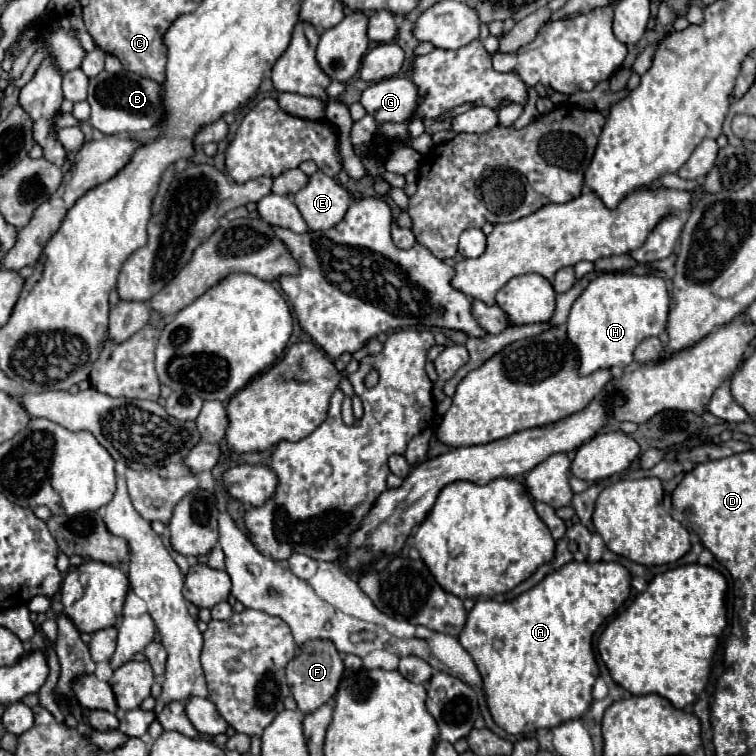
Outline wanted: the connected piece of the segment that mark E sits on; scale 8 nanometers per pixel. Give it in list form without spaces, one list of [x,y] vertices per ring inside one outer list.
[[[323,171],[311,175],[309,185],[295,195],[295,205],[311,231],[331,229],[337,225],[349,209],[349,203],[349,193]]]

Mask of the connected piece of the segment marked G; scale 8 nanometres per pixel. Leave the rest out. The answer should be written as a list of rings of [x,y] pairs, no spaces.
[[[407,77],[383,79],[367,87],[361,95],[361,105],[367,115],[375,117],[381,127],[385,123],[405,123],[413,119],[419,103],[419,87]]]

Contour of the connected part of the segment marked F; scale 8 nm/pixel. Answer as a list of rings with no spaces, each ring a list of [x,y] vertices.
[[[313,639],[313,641],[307,641],[305,645],[301,645],[297,651],[297,657],[287,667],[289,689],[297,701],[299,711],[307,715],[307,713],[313,713],[315,709],[319,709],[319,705],[327,703],[335,695],[341,675],[343,675],[343,659],[331,641]]]

